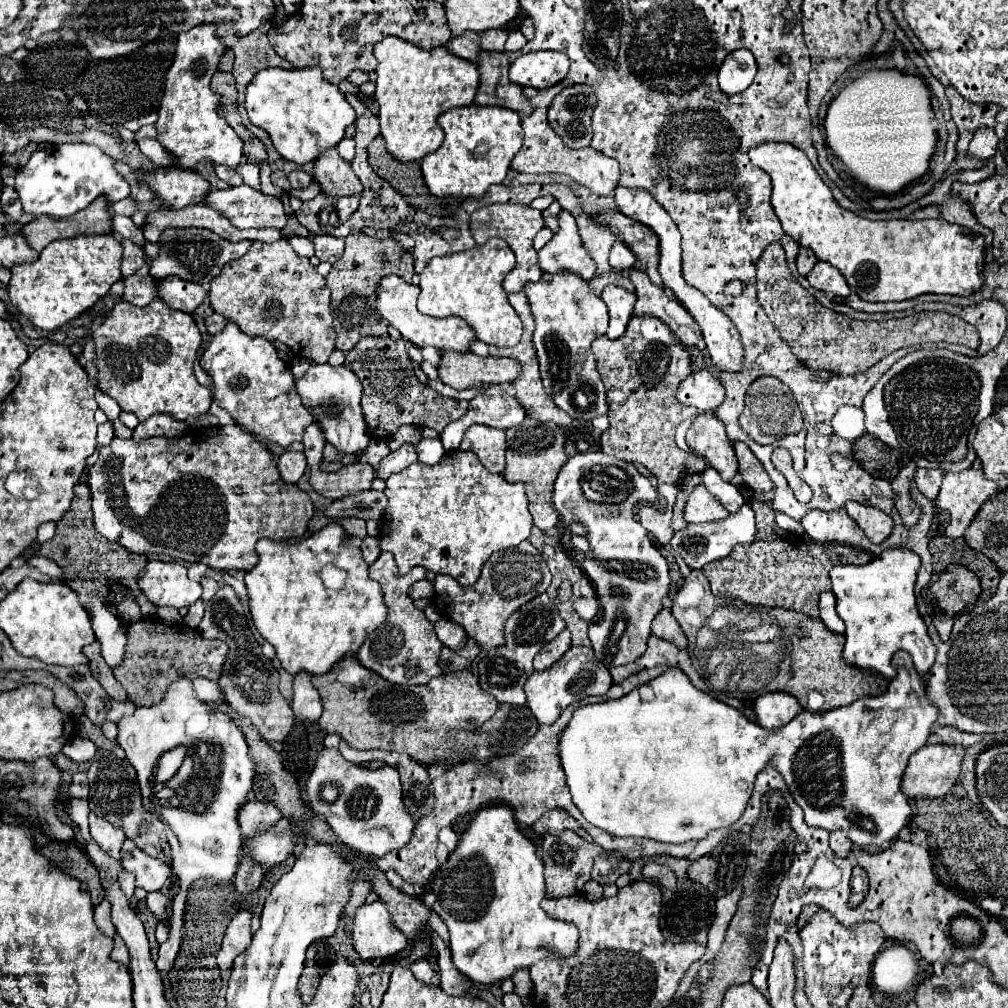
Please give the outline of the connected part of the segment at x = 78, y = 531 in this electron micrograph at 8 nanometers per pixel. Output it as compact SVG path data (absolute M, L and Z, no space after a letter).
M86 482L78 484L74 490L74 500L72 506L68 510L68 514L64 514L64 518L56 524L56 534L52 540L44 542L40 546L40 556L54 560L62 570L64 570L64 582L68 586L80 584L82 588L74 588L80 604L90 610L94 598L98 596L98 600L116 616L116 608L122 600L126 598L134 598L138 600L140 590L138 590L138 576L146 566L146 556L144 554L132 554L128 550L124 550L124 546L108 542L104 536L98 534L98 530L94 528L94 520L92 520L92 494Z

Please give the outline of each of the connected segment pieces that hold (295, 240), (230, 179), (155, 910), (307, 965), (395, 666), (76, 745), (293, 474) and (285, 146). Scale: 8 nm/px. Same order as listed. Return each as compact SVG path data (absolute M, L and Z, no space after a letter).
M288 236L286 240L290 240L290 244L299 256L306 258L314 256L314 244L310 239L300 238L300 236Z
M212 164L212 166L214 166L214 170L216 170L216 174L218 174L218 178L224 180L224 182L228 182L230 186L240 186L240 184L244 182L242 176L240 176L236 170L232 170L232 168L220 166L220 164Z
M150 892L146 898L148 910L160 918L162 922L168 922L166 918L170 918L170 910L172 910L172 900L168 896L164 896L162 892Z
M316 940L306 950L306 962L304 962L300 982L298 982L298 990L300 990L304 1004L308 1004L312 1000L312 994L316 992L316 986L318 986L324 970L328 970L328 966L332 964L334 954L336 954L336 950L326 940Z
M382 552L380 558L370 566L370 578L382 586L384 604L388 606L388 618L368 634L356 658L372 672L380 674L388 682L394 684L428 684L434 676L440 676L442 670L438 666L440 656L440 640L436 638L434 624L418 610L408 598L410 584L425 579L426 569L418 566L408 574L400 574L394 562L394 556Z
M74 738L72 742L68 742L62 750L62 754L66 754L68 758L72 758L74 762L90 762L94 760L94 756L98 754L98 748L94 742L84 740L84 738Z
M284 452L278 458L278 472L284 482L296 484L306 470L306 456L302 452Z
M266 68L260 70L246 88L246 110L252 124L270 134L274 148L282 158L306 164L316 160L324 150L338 146L346 126L356 120L354 108L346 102L336 84L330 84L320 68Z

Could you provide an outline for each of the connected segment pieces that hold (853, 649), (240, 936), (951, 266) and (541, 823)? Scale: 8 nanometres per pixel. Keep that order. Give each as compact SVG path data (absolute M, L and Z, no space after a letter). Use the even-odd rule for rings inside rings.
M886 550L864 566L836 566L830 572L832 592L836 594L836 612L846 624L846 664L892 680L894 668L890 660L898 650L904 650L912 656L918 674L924 676L930 672L936 658L936 646L916 608L914 582L918 568L920 562L912 550Z
M248 910L238 912L230 920L228 930L226 930L226 936L224 936L224 942L222 942L222 948L218 952L218 968L220 970L228 972L232 968L234 958L238 954L242 954L250 946L250 940L252 940L250 920L252 920L252 914Z
M764 142L748 152L754 166L772 178L770 204L782 222L784 232L800 246L808 246L818 260L826 260L846 278L852 292L868 302L910 300L920 294L958 294L968 296L984 284L984 236L940 218L932 220L866 220L836 204L832 190L824 184L802 150L786 142Z
M548 810L532 828L534 828L534 832L538 832L538 834L546 834L546 832L556 832L556 834L560 834L562 830L572 830L572 832L576 832L578 836L582 836L584 840L592 842L592 836L590 836L568 812L564 812L564 810Z

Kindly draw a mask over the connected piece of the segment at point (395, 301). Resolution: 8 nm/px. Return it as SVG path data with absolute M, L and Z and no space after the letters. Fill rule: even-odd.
M392 274L392 276L384 276L380 280L378 292L376 292L376 304L378 304L378 312L390 322L390 326L394 326L404 340L414 342L418 348L424 346L434 346L438 350L454 350L454 352L468 352L470 342L474 340L472 330L468 328L468 324L458 318L458 316L450 316L444 320L432 318L432 316L424 316L418 312L416 308L416 300L418 300L418 286L404 282L400 276Z

